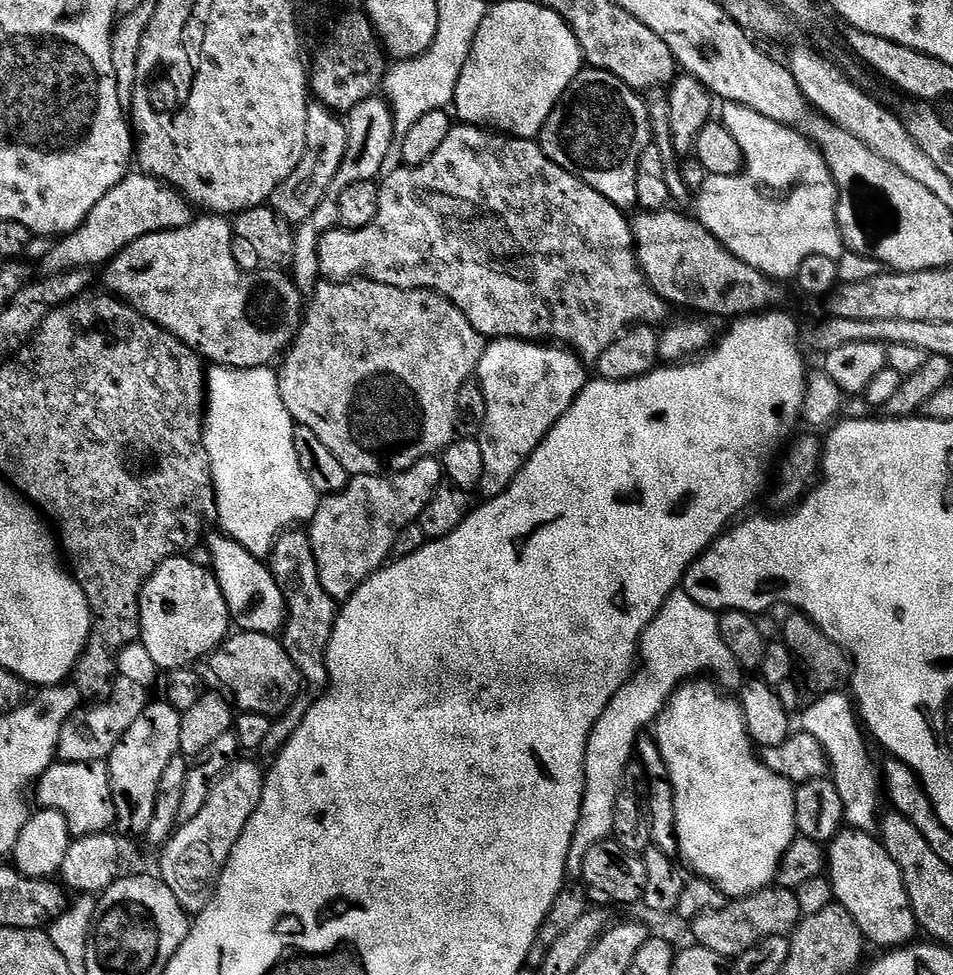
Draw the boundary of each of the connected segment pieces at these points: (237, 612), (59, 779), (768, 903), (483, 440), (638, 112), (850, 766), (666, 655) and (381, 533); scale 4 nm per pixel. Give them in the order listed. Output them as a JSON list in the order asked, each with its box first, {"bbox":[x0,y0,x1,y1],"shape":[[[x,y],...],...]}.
[{"bbox":[206,534,280,636],"shape":[[[223,534],[209,535],[206,545],[212,555],[211,571],[226,598],[229,617],[237,629],[276,636],[278,632],[278,597],[280,591],[272,572],[261,557],[252,556],[238,542]]]},{"bbox":[35,761,116,837],"shape":[[[105,761],[89,764],[65,764],[54,762],[35,781],[37,805],[40,808],[58,810],[68,823],[73,837],[89,836],[109,831],[116,822],[116,807],[110,786],[110,774]]]},{"bbox":[690,886,800,958],"shape":[[[769,886],[749,896],[729,899],[722,910],[712,910],[690,922],[695,947],[714,950],[729,958],[741,956],[750,946],[762,942],[771,936],[788,936],[795,932],[800,923],[800,907],[795,891],[790,888]]]},{"bbox":[475,340,590,497],"shape":[[[492,340],[485,343],[484,353],[476,367],[475,379],[486,398],[486,422],[478,437],[482,446],[482,482],[479,486],[485,497],[502,494],[514,482],[514,478],[526,466],[526,462],[538,450],[538,446],[550,434],[550,430],[570,410],[578,394],[589,383],[590,375],[585,361],[575,352],[563,346],[549,346],[534,340]]]},{"bbox":[538,67,653,210],"shape":[[[585,67],[546,118],[538,137],[540,149],[562,170],[574,174],[602,198],[625,210],[637,207],[638,162],[653,143],[645,97],[614,74]]]},{"bbox":[799,691,882,833],"shape":[[[838,691],[825,692],[815,699],[808,709],[805,707],[799,713],[799,727],[814,734],[814,738],[822,742],[822,750],[826,750],[830,761],[830,779],[838,786],[838,794],[842,798],[845,825],[858,832],[875,833],[882,819],[882,776],[878,771],[878,764],[872,761],[872,756],[868,753],[869,741],[854,707],[853,697]]]},{"bbox":[566,590,746,878],"shape":[[[677,590],[668,595],[658,614],[640,635],[638,667],[628,683],[622,686],[622,690],[618,690],[618,694],[610,698],[606,710],[602,710],[602,714],[596,719],[596,725],[588,739],[582,810],[570,842],[570,854],[566,858],[569,877],[579,878],[586,853],[593,846],[598,846],[598,842],[612,836],[616,795],[620,793],[624,784],[624,772],[633,759],[636,739],[655,725],[660,711],[673,692],[681,684],[701,674],[711,674],[715,683],[724,690],[739,689],[746,680],[745,669],[740,667],[734,654],[730,654],[726,642],[722,642],[720,616],[706,606],[698,606],[698,602],[690,598],[690,594]]]},{"bbox":[306,458,444,602],"shape":[[[433,458],[418,462],[401,472],[390,472],[387,476],[352,476],[341,492],[323,497],[314,518],[306,528],[322,590],[326,590],[326,594],[330,594],[330,598],[337,602],[351,598],[375,572],[389,563],[394,538],[398,538],[398,534],[402,534],[406,526],[419,521],[422,510],[426,510],[426,502],[430,502],[434,490],[438,490],[444,479],[441,461]]]}]

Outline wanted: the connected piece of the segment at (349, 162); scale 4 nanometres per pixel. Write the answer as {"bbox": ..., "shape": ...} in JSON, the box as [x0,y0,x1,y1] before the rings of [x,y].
{"bbox":[290,98,397,294],"shape":[[[373,98],[354,106],[354,110],[347,113],[348,141],[346,142],[346,158],[342,158],[342,166],[338,166],[338,174],[334,174],[334,182],[330,182],[330,190],[322,198],[318,210],[306,218],[296,229],[294,238],[294,258],[290,265],[290,275],[303,294],[315,292],[322,277],[318,266],[318,246],[320,239],[333,228],[337,227],[336,211],[338,198],[342,198],[342,190],[354,182],[376,180],[384,172],[384,163],[388,156],[393,155],[394,141],[397,139],[396,123],[392,117],[392,110],[384,98]]]}

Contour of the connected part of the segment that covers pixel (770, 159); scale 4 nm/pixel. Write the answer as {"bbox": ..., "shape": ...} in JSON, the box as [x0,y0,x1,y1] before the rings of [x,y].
{"bbox":[696,103,846,282],"shape":[[[725,103],[724,117],[722,123],[726,130],[730,130],[730,134],[734,136],[734,142],[738,144],[742,154],[744,155],[743,171],[746,174],[739,176],[708,176],[705,179],[703,186],[698,191],[700,201],[697,202],[696,208],[698,219],[703,224],[706,230],[710,230],[710,234],[714,234],[714,238],[718,238],[718,242],[722,242],[722,246],[726,246],[726,250],[730,250],[730,254],[734,254],[738,258],[742,258],[742,262],[746,262],[746,266],[754,266],[754,270],[758,270],[762,274],[766,274],[772,280],[777,282],[785,282],[797,275],[800,272],[802,262],[812,260],[816,257],[826,258],[830,262],[838,261],[842,258],[842,254],[846,251],[846,245],[840,227],[836,221],[836,183],[833,180],[833,175],[830,174],[829,167],[825,164],[825,158],[820,151],[807,136],[803,136],[794,128],[787,128],[785,124],[774,122],[770,118],[766,118],[762,114],[758,114],[754,110],[750,110],[741,104]]]}

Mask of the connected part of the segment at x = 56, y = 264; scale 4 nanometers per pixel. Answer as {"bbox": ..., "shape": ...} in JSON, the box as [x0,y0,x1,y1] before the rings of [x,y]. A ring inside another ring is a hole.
{"bbox":[38,170,193,276],"shape":[[[136,170],[124,176],[122,182],[118,182],[118,186],[114,186],[114,190],[106,194],[106,198],[98,201],[98,206],[94,206],[94,210],[86,214],[82,226],[59,237],[53,249],[38,264],[38,268],[44,276],[57,276],[66,270],[79,268],[92,270],[95,269],[95,264],[107,265],[109,260],[113,260],[126,246],[130,246],[130,242],[146,234],[178,230],[193,218],[193,205],[180,192],[163,180],[145,176],[143,172]]]}

